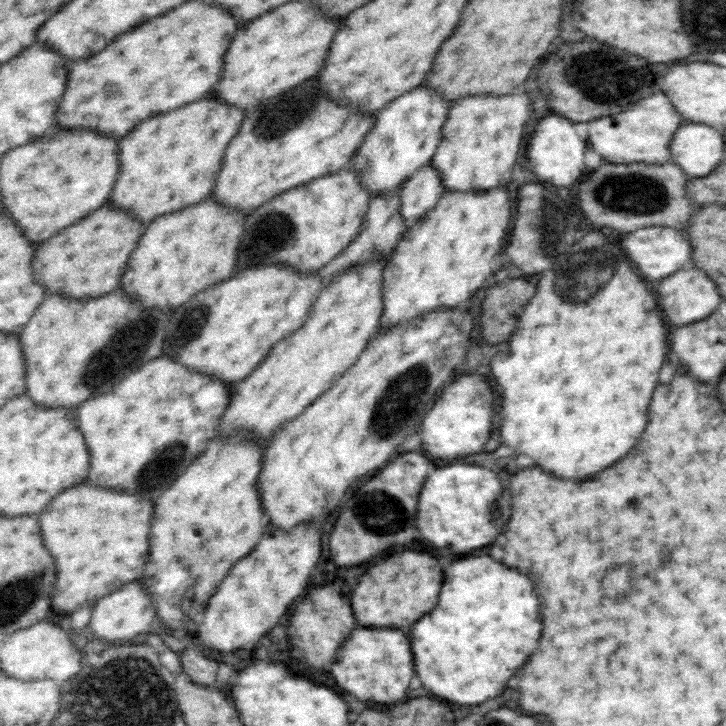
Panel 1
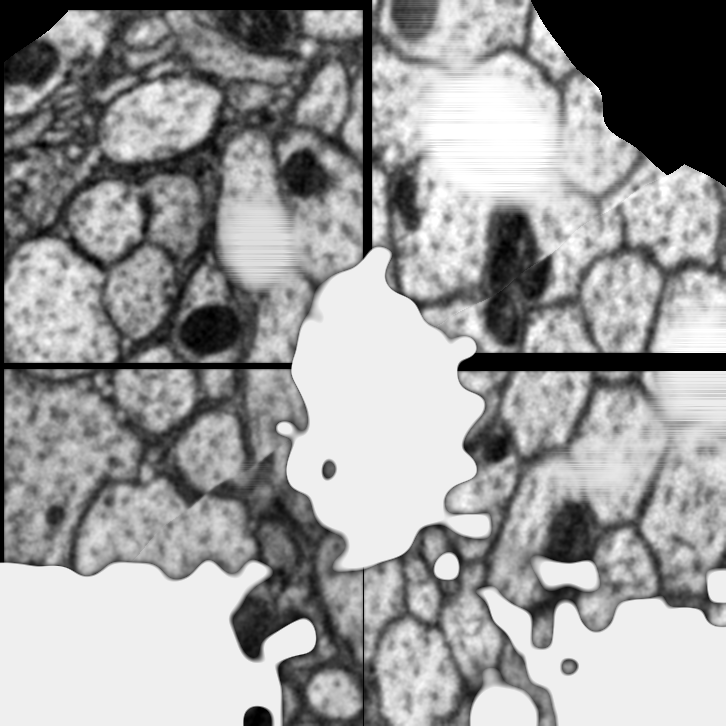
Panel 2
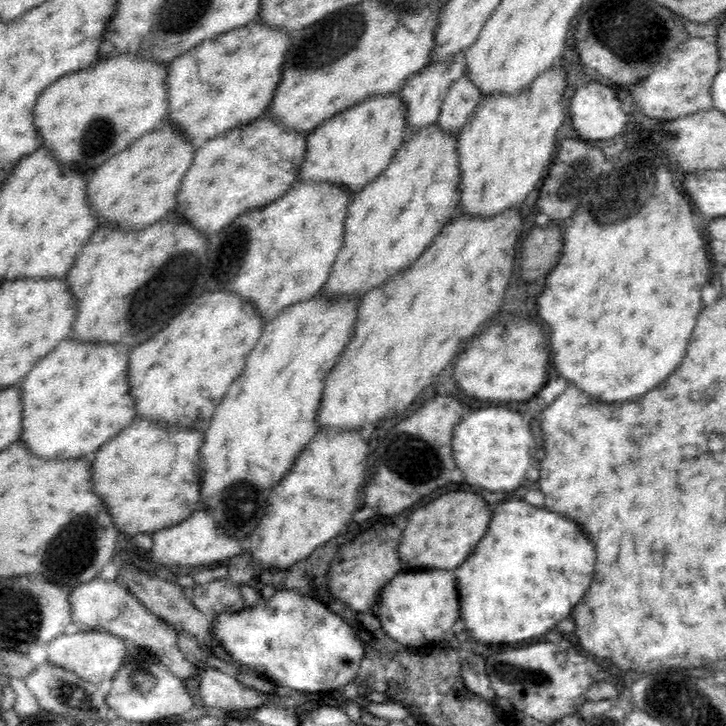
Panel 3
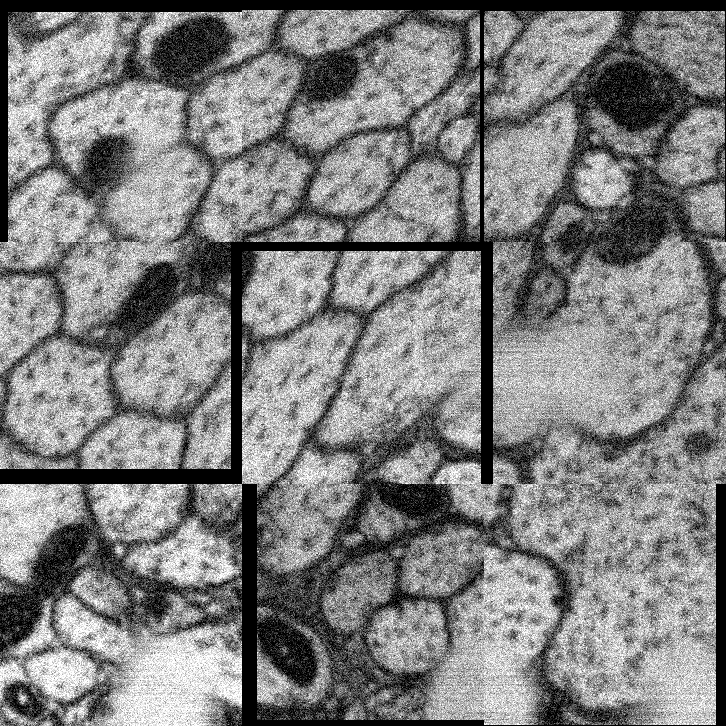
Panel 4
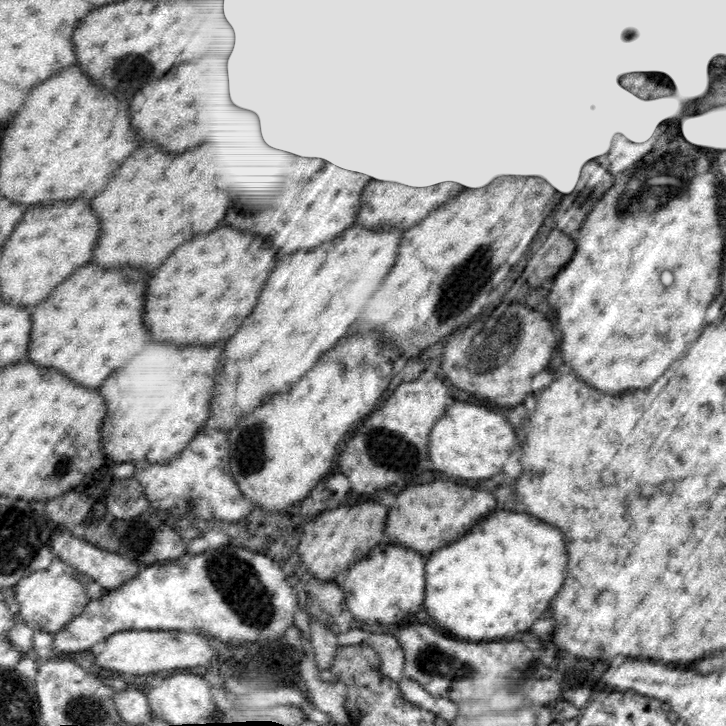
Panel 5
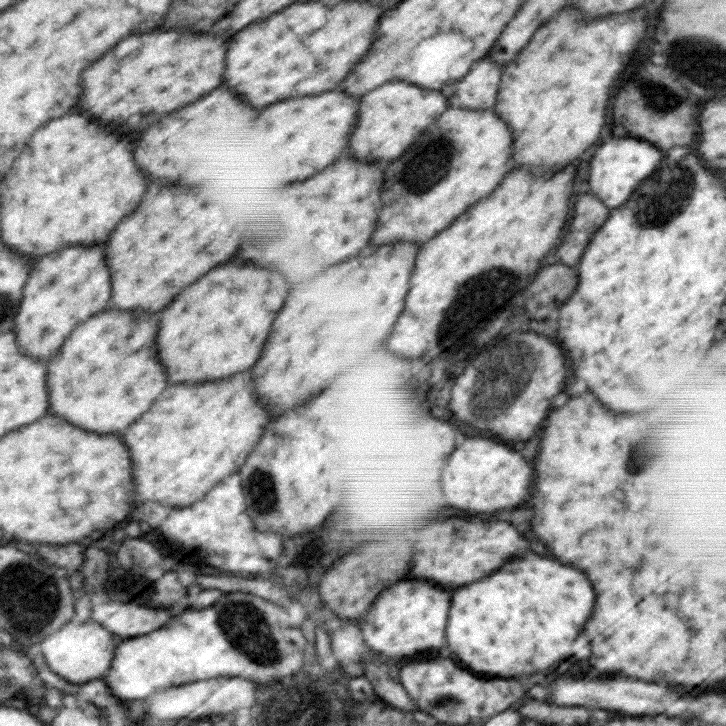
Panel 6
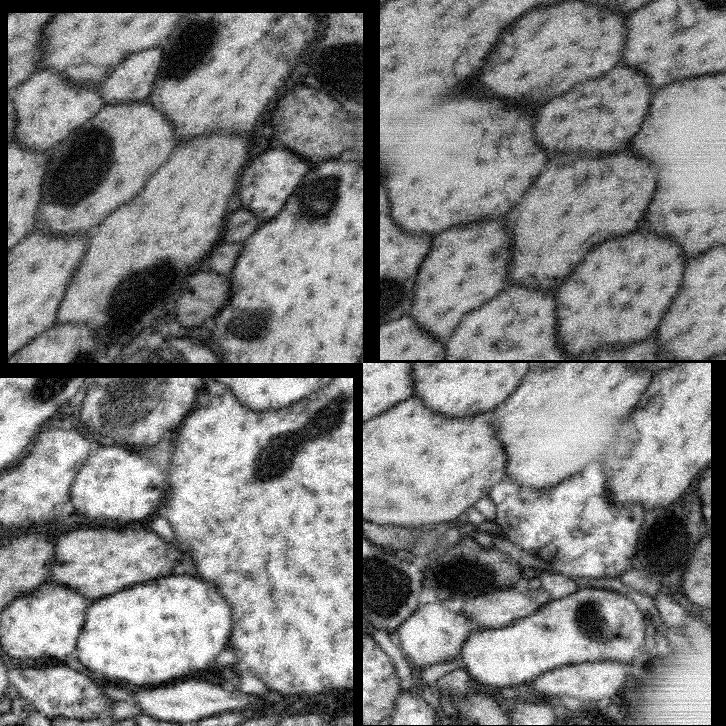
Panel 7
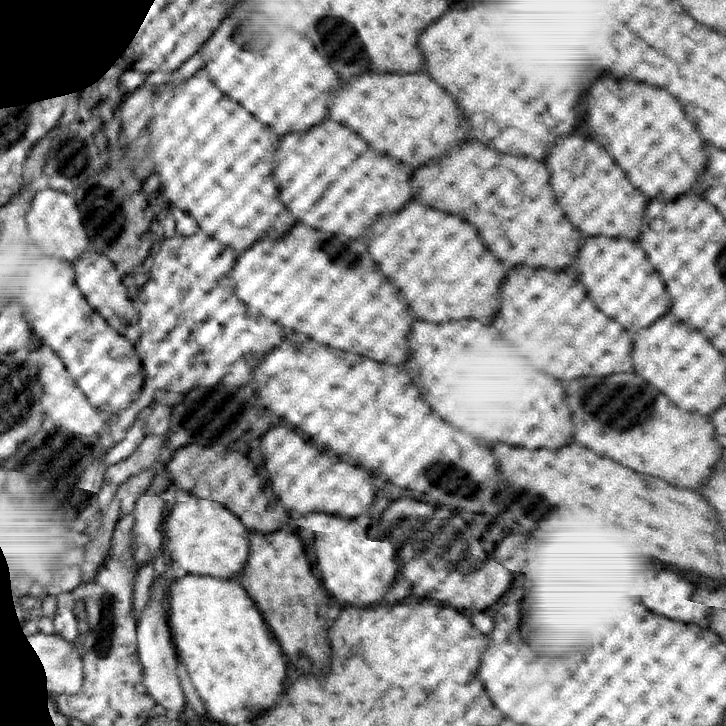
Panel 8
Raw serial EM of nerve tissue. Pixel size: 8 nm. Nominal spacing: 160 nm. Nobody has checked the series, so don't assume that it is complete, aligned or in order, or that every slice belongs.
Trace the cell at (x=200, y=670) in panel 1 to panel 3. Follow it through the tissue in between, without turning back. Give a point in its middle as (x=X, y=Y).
(x=216, y=597)

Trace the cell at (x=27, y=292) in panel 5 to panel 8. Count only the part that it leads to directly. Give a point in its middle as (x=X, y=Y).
(x=407, y=116)

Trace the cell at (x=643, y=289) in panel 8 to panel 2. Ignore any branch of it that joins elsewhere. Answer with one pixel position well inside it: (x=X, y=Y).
(x=546, y=393)

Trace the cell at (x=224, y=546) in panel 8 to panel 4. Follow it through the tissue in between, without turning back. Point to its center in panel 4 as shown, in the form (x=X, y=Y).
(x=410, y=636)

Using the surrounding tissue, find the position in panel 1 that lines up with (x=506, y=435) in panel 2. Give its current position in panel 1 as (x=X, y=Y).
(x=266, y=225)

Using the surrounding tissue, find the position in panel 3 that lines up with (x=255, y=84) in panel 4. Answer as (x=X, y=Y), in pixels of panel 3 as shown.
(x=264, y=38)

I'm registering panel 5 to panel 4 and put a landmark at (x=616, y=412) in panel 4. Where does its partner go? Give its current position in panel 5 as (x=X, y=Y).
(x=604, y=380)

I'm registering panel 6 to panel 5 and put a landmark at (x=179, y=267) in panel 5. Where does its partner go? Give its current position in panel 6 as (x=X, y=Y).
(x=176, y=326)

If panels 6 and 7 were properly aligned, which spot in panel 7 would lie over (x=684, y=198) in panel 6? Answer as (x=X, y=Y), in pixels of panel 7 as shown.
(x=328, y=210)

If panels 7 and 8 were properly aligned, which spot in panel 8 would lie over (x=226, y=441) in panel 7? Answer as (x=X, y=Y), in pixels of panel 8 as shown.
(x=424, y=645)

